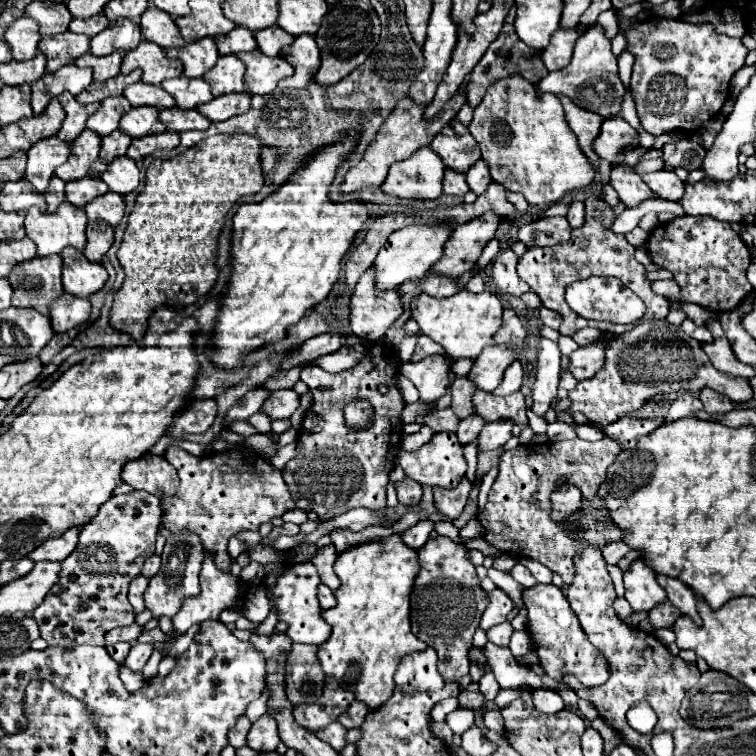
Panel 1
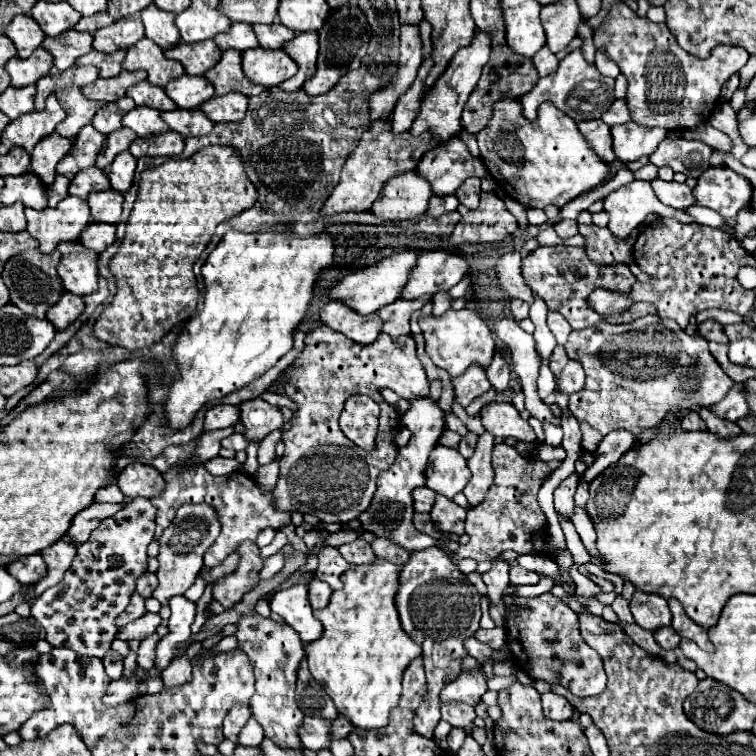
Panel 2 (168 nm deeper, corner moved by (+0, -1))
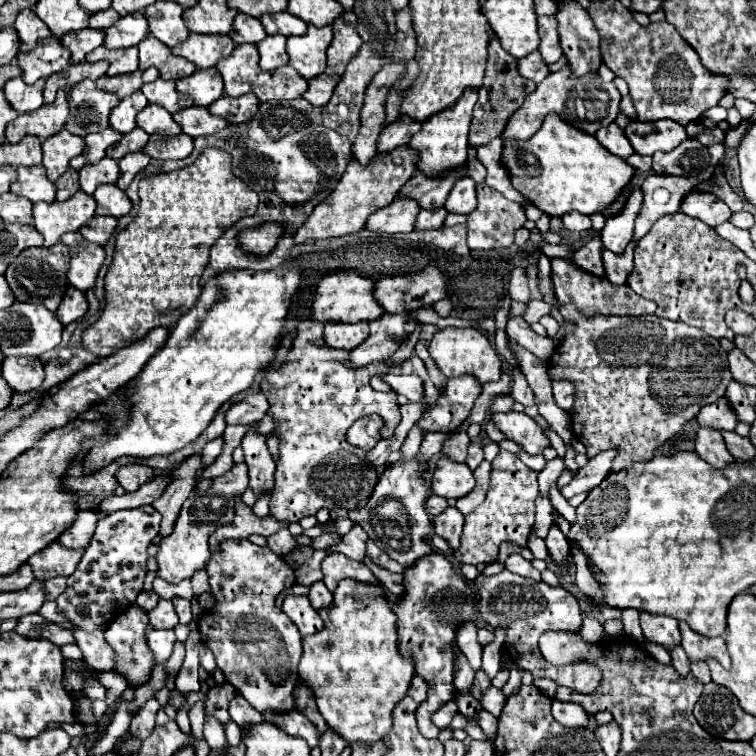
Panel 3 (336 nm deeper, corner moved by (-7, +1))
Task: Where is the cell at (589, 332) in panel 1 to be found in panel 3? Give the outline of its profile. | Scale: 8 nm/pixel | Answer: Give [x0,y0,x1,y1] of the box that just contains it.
[549,305,733,471]

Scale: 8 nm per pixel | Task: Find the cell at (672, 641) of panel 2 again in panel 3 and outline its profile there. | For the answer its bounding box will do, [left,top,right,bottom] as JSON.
[671,645,689,675]

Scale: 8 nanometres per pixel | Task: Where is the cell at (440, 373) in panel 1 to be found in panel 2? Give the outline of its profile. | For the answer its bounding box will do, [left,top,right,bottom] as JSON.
[358,397,444,553]

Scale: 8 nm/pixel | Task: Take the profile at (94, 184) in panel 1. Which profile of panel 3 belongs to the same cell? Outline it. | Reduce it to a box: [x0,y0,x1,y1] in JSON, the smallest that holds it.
[79,157,119,195]

